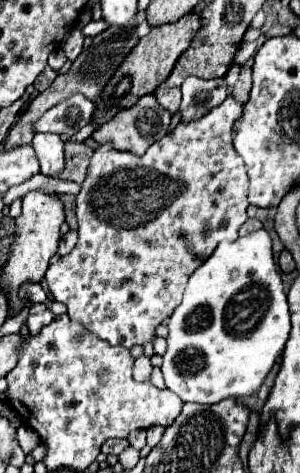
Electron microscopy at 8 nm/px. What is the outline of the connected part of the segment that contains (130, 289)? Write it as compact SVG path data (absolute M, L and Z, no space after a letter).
M228 96L218 108L214 108L212 112L208 112L206 116L202 116L196 122L188 122L188 124L178 124L174 128L172 134L164 136L162 140L154 142L146 154L138 156L138 154L126 154L126 152L118 152L114 150L110 144L100 146L90 162L88 168L88 176L82 184L80 194L76 196L76 216L78 216L78 244L76 248L62 256L58 262L50 264L50 268L46 270L46 282L48 288L52 292L52 296L68 306L68 316L76 322L82 322L86 326L86 330L98 334L102 340L110 342L110 344L120 344L124 348L132 348L132 346L144 346L146 342L152 342L156 336L156 328L170 318L170 314L176 310L178 302L182 302L182 294L186 288L186 282L190 278L190 274L214 252L214 248L222 242L222 240L234 240L238 238L238 230L240 226L246 222L246 208L248 208L248 178L246 178L246 166L242 162L242 156L234 150L234 122L240 118L242 114L242 104L238 104L232 96Z

